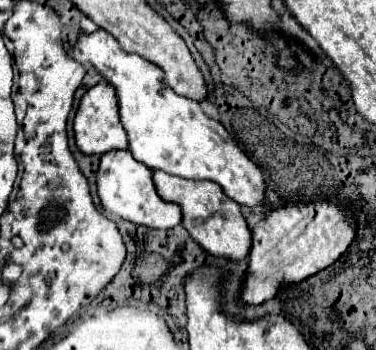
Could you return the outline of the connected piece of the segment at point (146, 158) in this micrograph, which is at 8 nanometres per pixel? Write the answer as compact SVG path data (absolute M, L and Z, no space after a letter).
M104 29L80 33L76 45L94 69L116 89L120 121L128 133L130 151L138 161L150 169L160 169L178 177L214 181L230 199L246 207L256 207L264 201L266 183L258 165L236 145L220 121L202 113L198 101L174 93L174 89L166 85L164 71L158 65L140 55L126 53Z

